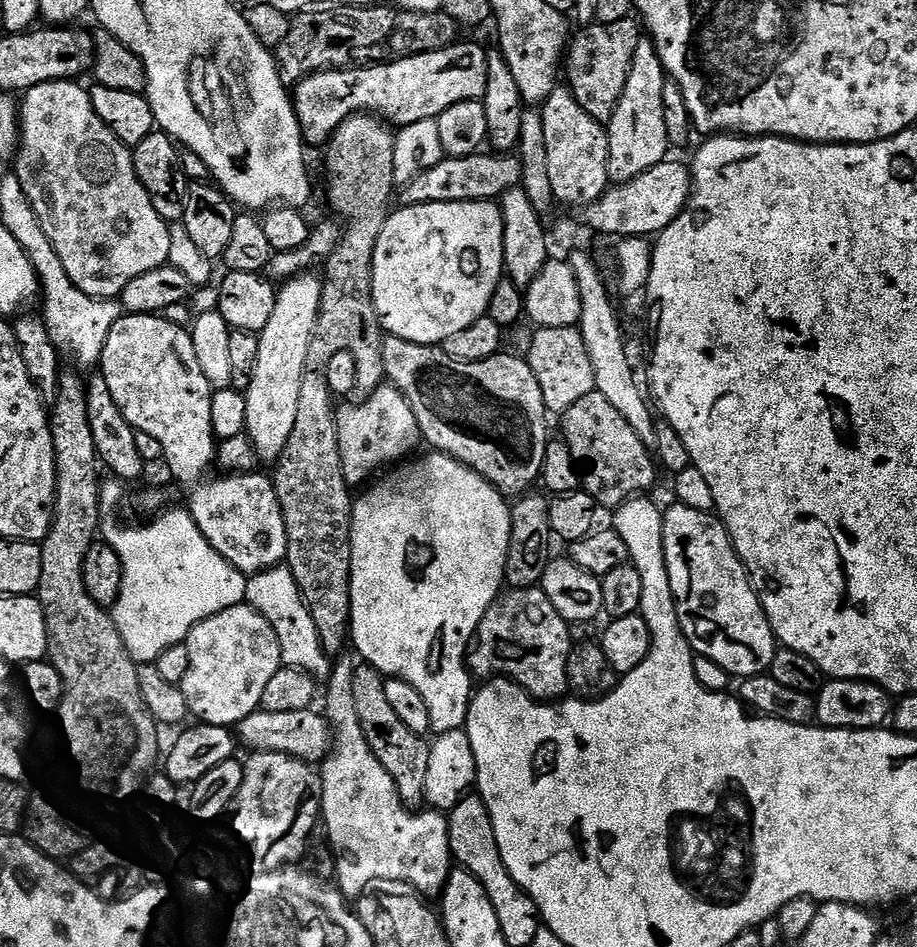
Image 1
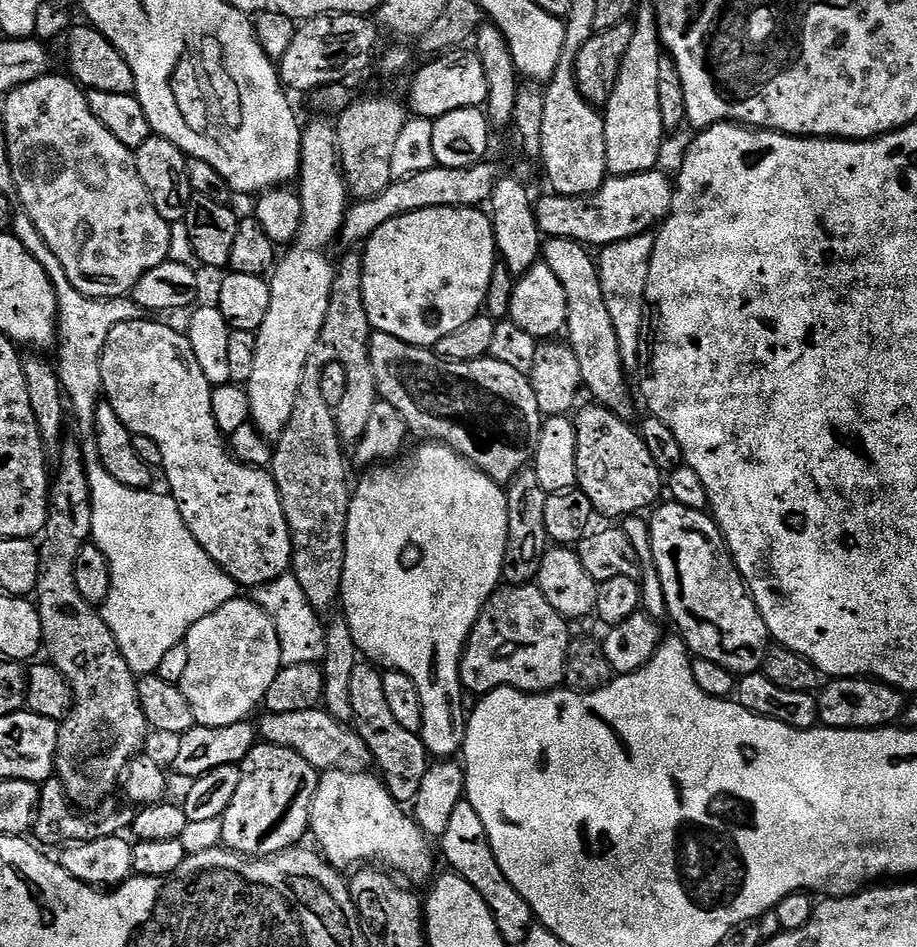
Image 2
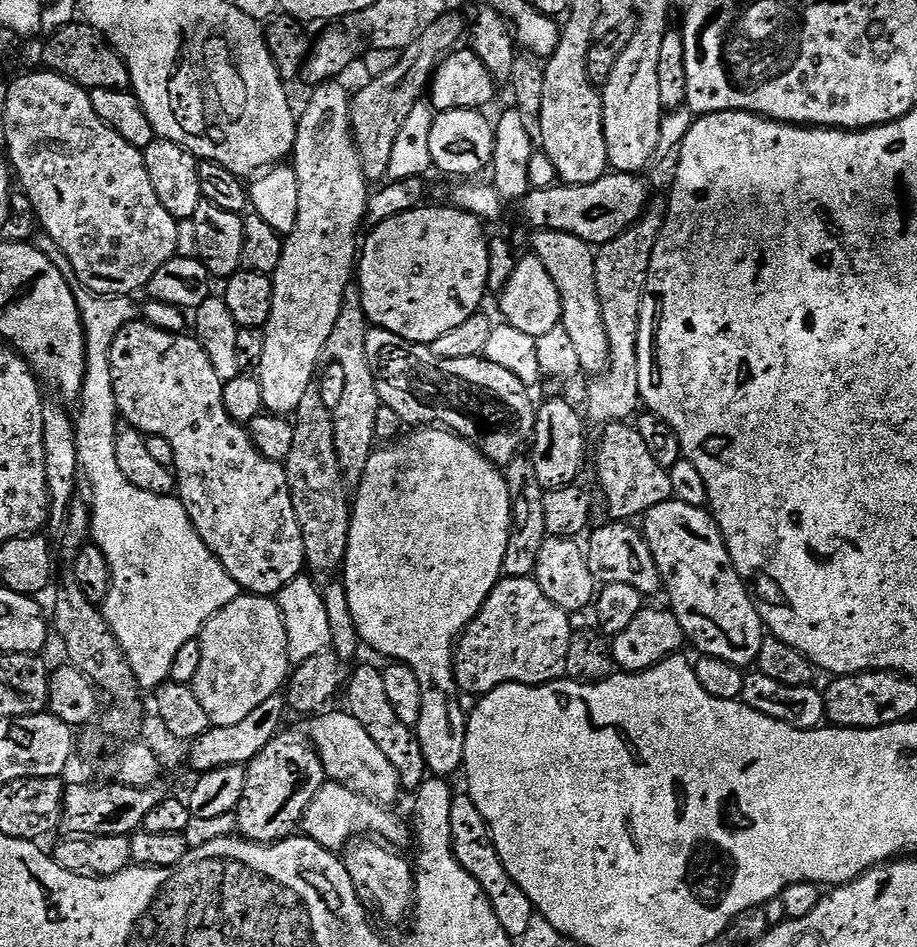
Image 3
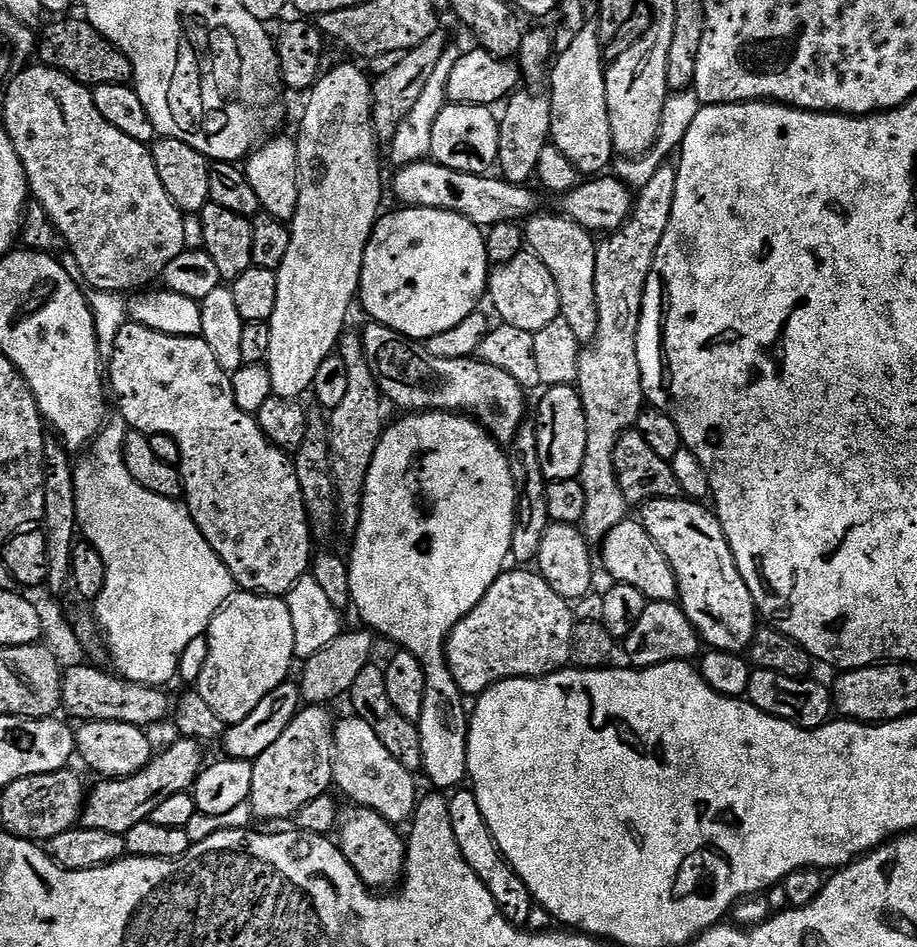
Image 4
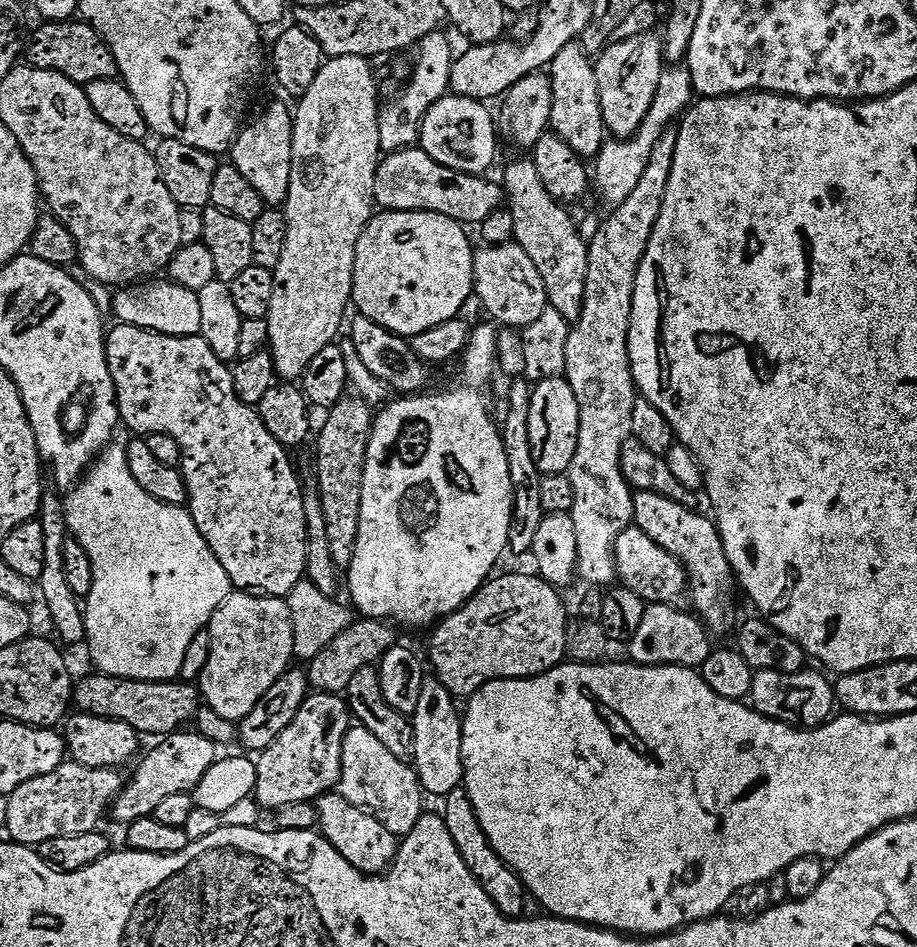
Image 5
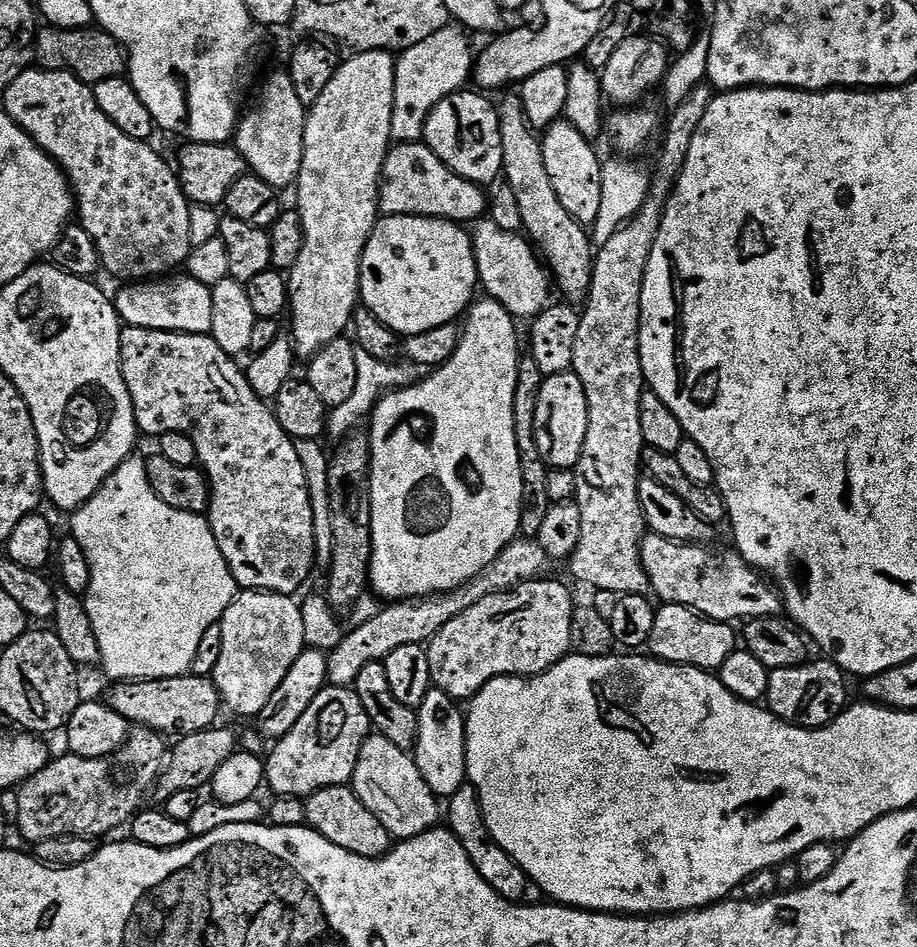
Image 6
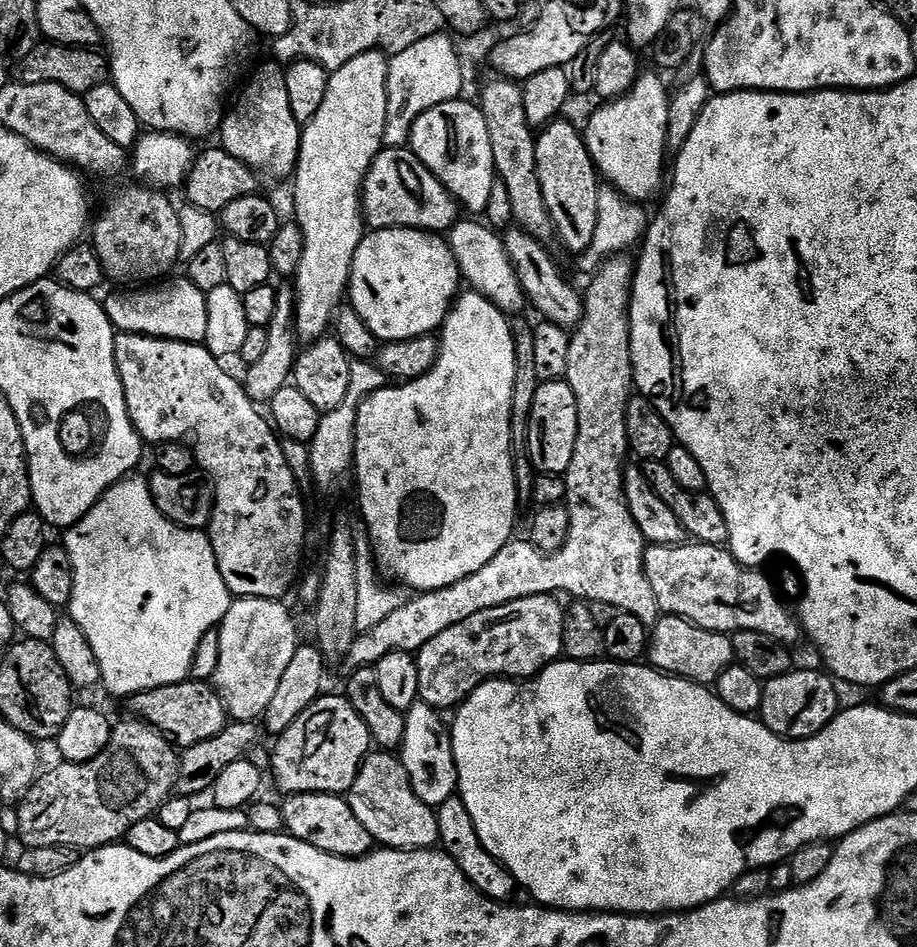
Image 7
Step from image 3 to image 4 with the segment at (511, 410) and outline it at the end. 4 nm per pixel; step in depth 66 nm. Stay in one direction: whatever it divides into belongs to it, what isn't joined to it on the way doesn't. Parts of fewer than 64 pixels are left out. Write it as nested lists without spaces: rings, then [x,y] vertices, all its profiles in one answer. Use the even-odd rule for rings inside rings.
[[[375,322],[365,323],[362,331],[362,343],[364,346],[364,359],[368,361],[370,370],[376,376],[376,384],[380,387],[385,401],[393,400],[403,411],[408,414],[422,413],[429,410],[442,412],[454,412],[463,414],[481,424],[489,436],[501,446],[511,445],[520,432],[520,425],[525,423],[524,396],[525,389],[506,373],[486,364],[479,358],[466,360],[447,360],[437,356],[429,356],[427,347],[413,342],[406,336],[399,336],[394,330]]]

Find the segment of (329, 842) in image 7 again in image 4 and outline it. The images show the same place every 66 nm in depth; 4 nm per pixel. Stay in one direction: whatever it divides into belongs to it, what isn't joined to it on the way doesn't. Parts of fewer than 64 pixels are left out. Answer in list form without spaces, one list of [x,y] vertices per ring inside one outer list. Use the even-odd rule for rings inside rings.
[[[359,806],[351,809],[348,817],[343,817],[339,825],[340,840],[338,847],[350,862],[358,878],[372,890],[388,890],[391,884],[399,885],[406,871],[408,846],[405,837],[399,836],[397,825],[391,824],[386,818],[379,816],[374,810]]]

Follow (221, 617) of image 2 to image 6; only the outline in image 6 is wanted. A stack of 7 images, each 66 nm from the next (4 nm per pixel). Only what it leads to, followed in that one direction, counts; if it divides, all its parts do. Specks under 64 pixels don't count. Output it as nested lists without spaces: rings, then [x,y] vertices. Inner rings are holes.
[[[244,590],[237,595],[232,604],[224,611],[220,619],[220,653],[218,664],[211,674],[211,681],[216,685],[216,693],[220,696],[223,707],[228,708],[236,716],[259,717],[260,711],[270,702],[270,694],[281,685],[289,673],[295,660],[306,648],[304,627],[300,614],[300,604],[292,596],[280,596],[276,592],[257,592]]]

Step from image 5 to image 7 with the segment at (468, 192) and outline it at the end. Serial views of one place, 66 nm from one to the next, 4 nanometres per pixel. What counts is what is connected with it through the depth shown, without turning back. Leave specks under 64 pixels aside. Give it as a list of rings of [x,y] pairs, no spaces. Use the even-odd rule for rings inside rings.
[[[408,146],[381,148],[364,179],[362,199],[367,223],[376,228],[422,228],[444,234],[462,212],[456,197],[448,191],[448,185],[438,179],[419,154]]]

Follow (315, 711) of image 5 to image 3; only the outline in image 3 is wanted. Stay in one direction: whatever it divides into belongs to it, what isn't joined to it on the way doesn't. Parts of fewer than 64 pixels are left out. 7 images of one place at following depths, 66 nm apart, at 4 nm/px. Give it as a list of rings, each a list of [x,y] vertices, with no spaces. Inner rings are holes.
[[[284,735],[275,736],[252,759],[244,773],[244,793],[234,813],[234,824],[240,827],[239,835],[253,844],[274,844],[293,835],[303,821],[304,811],[326,783],[324,767],[316,749],[303,739]]]

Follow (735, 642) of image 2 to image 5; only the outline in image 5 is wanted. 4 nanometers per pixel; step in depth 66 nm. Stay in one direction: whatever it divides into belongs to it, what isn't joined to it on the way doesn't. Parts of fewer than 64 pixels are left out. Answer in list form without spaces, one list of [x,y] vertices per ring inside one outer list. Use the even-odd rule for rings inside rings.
[[[642,492],[635,497],[635,527],[654,538],[654,542],[658,542],[658,546],[662,546],[669,554],[677,556],[684,565],[687,579],[691,581],[691,607],[703,617],[713,633],[724,632],[732,620],[732,591],[737,591],[738,581],[715,519],[708,517],[707,520],[700,514],[699,511],[676,504],[653,492]]]

